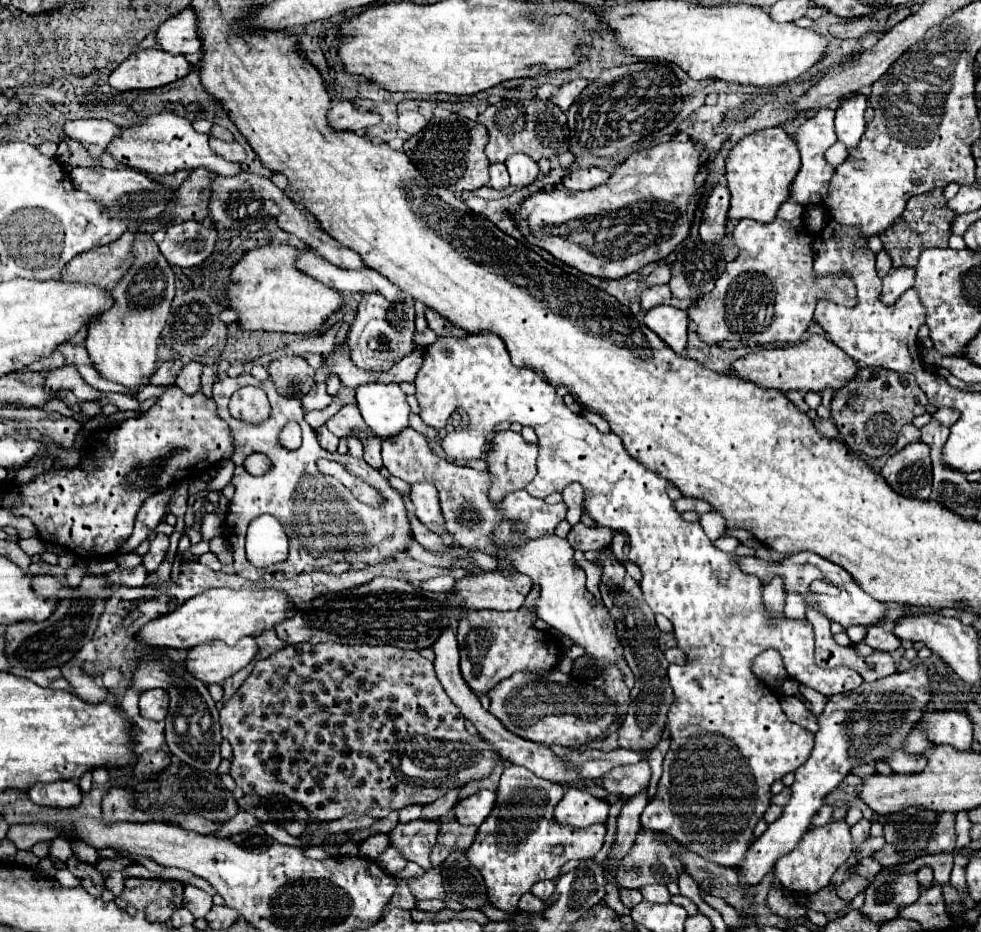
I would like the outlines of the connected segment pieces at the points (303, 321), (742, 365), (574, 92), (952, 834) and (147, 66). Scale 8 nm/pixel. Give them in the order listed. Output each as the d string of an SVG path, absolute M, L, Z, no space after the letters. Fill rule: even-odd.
M289 244L263 246L249 250L231 268L227 284L229 308L237 312L237 324L243 330L259 332L295 332L309 334L317 330L329 314L337 312L343 304L343 296L313 278L307 278L295 268L295 248Z
M811 334L807 340L797 342L789 348L765 348L753 354L747 354L731 364L731 374L743 380L751 380L757 386L773 388L781 392L789 390L813 390L821 392L827 386L833 390L839 390L843 384L847 384L857 374L857 364L851 360L851 356L843 354L839 346L835 346L831 340L819 334Z
M575 78L575 80L569 80L565 84L559 86L559 90L551 96L551 100L563 110L567 112L569 106L573 104L573 100L581 94L581 90L587 86L587 78Z
M941 814L937 820L937 828L931 836L931 842L923 848L925 854L941 854L941 852L953 852L956 843L955 816L953 814ZM945 844L949 850L945 850Z
M147 48L121 62L111 72L109 84L119 92L151 90L187 76L189 70L191 64L185 56L173 56L159 48Z

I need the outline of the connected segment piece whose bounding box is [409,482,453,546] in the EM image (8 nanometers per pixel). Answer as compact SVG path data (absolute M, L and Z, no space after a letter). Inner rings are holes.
M429 482L413 484L409 498L411 498L411 502L415 504L415 514L417 514L417 518L419 518L429 530L433 530L435 534L439 534L439 536L443 538L445 546L453 546L453 538L451 538L451 534L449 534L447 528L445 528L445 518L443 518L441 506L439 506L439 496L437 496L435 486L429 484Z

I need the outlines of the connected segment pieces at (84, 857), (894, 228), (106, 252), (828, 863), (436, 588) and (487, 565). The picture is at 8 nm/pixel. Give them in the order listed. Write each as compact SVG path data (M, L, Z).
M71 840L71 848L73 848L73 854L81 860L81 862L89 862L89 864L95 864L99 860L97 856L97 850L91 848L89 844L85 844L83 840Z
M933 188L927 194L919 194L909 198L905 212L895 220L895 224L889 226L879 238L883 242L883 248L889 252L893 266L917 266L919 254L927 248L947 248L949 236L951 236L951 222L957 214L947 206L947 200L943 196L943 188Z
M127 230L119 240L107 246L85 250L65 266L65 274L61 280L113 288L133 264L133 254L131 254L133 238L135 234Z
M845 820L839 822L829 822L819 828L811 828L803 834L799 844L785 856L781 856L775 864L775 876L779 882L797 894L815 894L821 888L831 884L831 876L835 870L847 862L847 858L853 852L853 842L849 834L849 826Z
M437 576L437 578L431 578L427 582L421 582L419 586L423 590L433 590L433 592L451 592L453 584L455 584L455 578L451 578L451 576Z
M470 551L469 555L475 560L482 570L495 570L498 560L480 551Z

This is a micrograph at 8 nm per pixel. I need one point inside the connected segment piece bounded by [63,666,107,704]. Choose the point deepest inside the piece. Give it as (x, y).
(86, 687)

